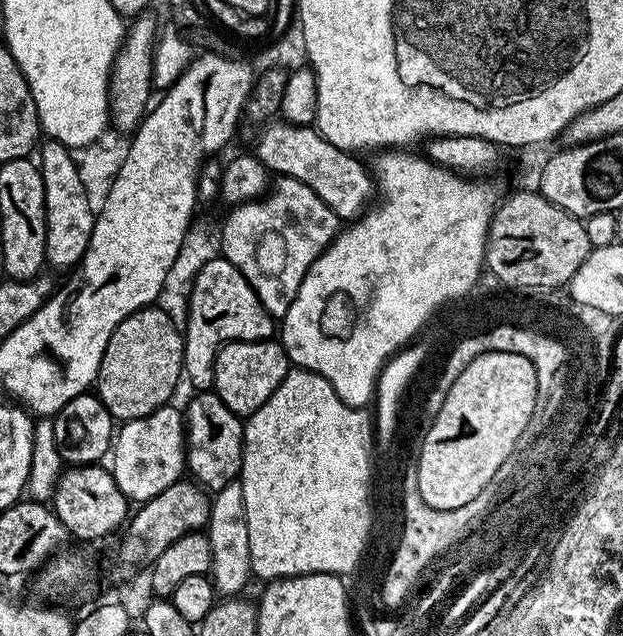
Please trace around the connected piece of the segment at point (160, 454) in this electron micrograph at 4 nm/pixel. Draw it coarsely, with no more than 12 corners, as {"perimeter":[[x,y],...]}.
{"perimeter":[[174,403],[125,422],[113,438],[120,491],[141,503],[187,468]]}

